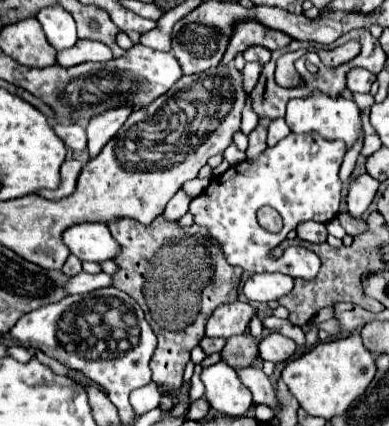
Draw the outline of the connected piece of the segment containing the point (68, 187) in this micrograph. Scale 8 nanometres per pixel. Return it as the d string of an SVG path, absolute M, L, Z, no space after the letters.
M67 159L61 165L61 185L59 185L59 189L55 189L55 191L37 191L37 195L45 197L45 199L53 199L53 201L71 195L75 185L77 185L77 177L81 173L81 167L83 167L83 163L79 163L75 159Z

